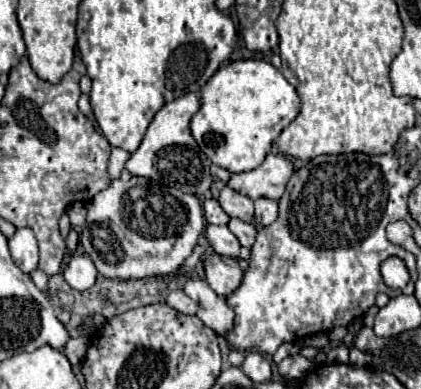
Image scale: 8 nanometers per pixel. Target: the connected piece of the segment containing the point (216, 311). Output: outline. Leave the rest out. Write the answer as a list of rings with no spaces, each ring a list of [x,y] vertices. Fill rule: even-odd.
[[[187,277],[183,291],[197,301],[199,311],[197,317],[211,327],[215,333],[225,335],[233,329],[233,309],[225,303],[225,297],[219,297],[203,279],[199,277]]]

